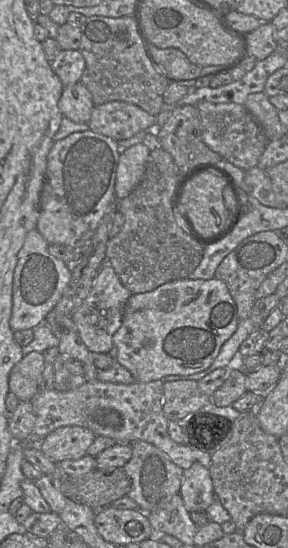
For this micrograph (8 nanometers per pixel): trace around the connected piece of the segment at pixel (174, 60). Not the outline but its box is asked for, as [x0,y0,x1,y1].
[149,43,223,82]

